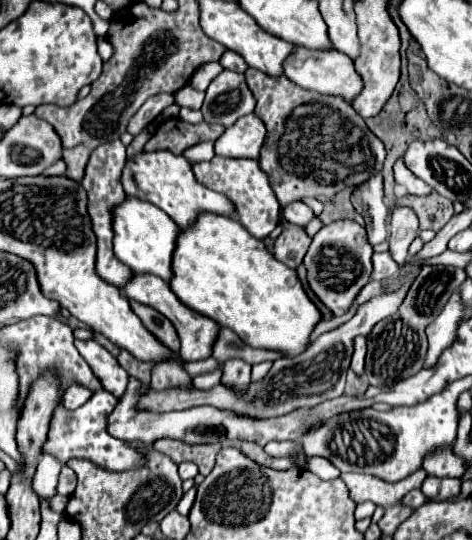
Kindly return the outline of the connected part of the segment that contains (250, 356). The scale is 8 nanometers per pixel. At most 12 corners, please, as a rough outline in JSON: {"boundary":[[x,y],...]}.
{"boundary":[[221,329],[213,359],[243,359],[251,365],[277,361],[281,353],[253,349],[231,329]]}

